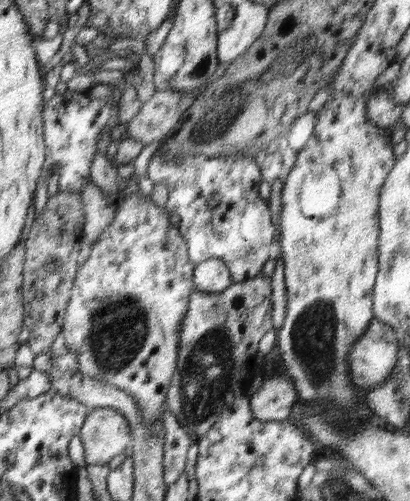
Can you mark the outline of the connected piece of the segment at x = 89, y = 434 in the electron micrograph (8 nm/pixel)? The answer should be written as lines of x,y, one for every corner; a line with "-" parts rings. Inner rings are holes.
98,407
88,413
78,436
84,445
84,462
108,464
130,446
131,428
122,413
111,407

